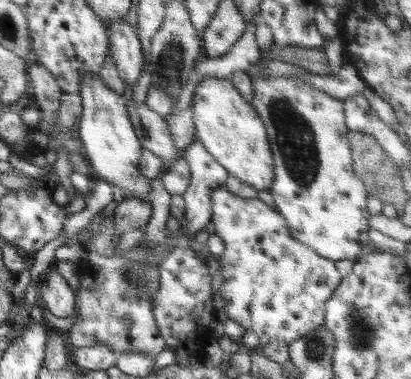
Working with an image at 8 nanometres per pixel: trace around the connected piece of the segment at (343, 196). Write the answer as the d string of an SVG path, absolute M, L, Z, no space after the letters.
M257 61L246 71L253 83L252 105L264 122L273 155L274 177L270 189L277 211L286 220L290 237L309 245L320 257L334 261L349 260L356 263L362 247L369 242L368 191L364 182L356 177L352 167L352 152L344 121L343 100L314 89L297 75L269 75Z

